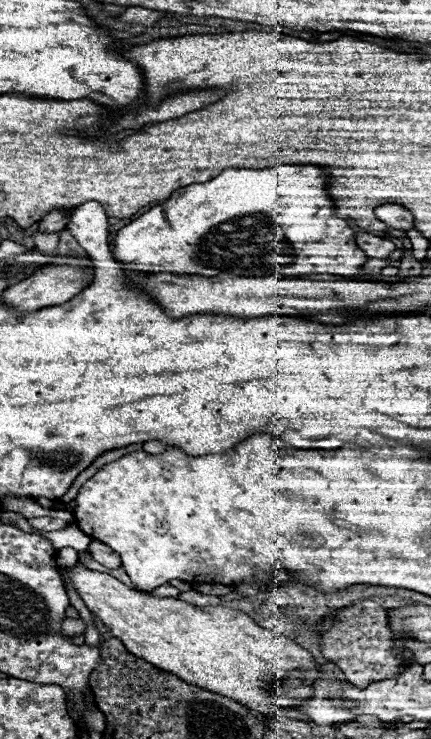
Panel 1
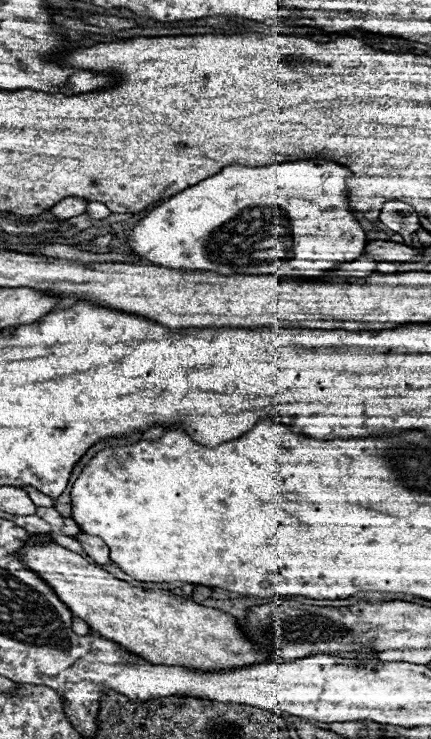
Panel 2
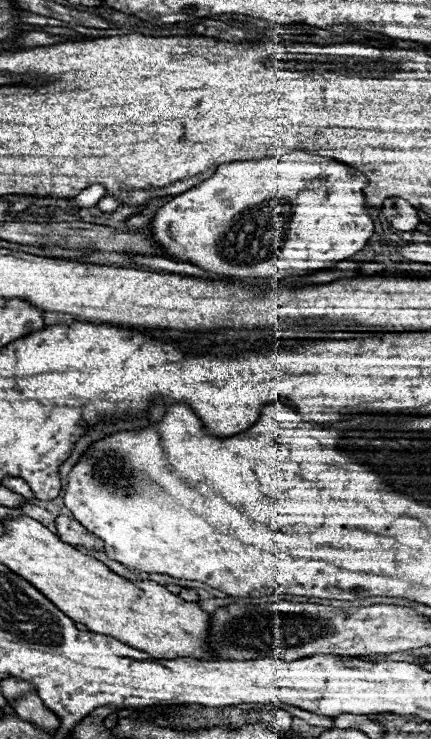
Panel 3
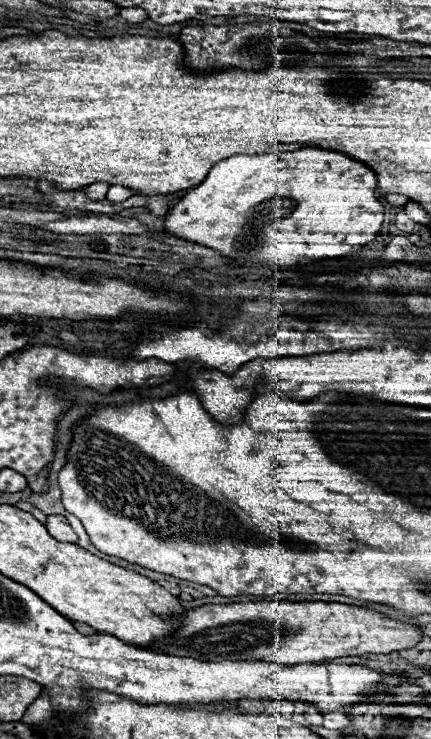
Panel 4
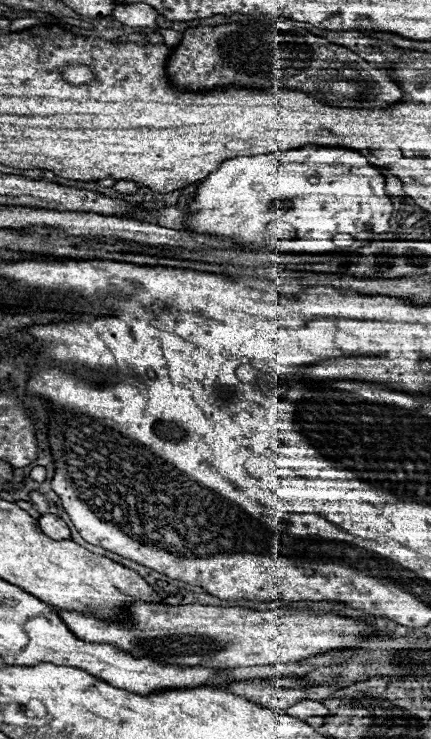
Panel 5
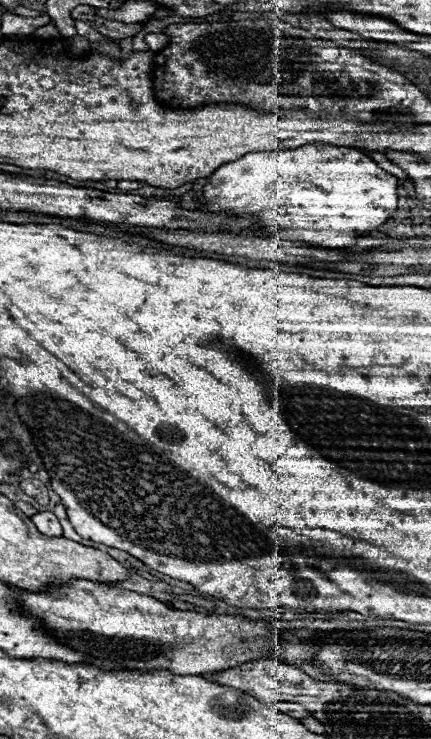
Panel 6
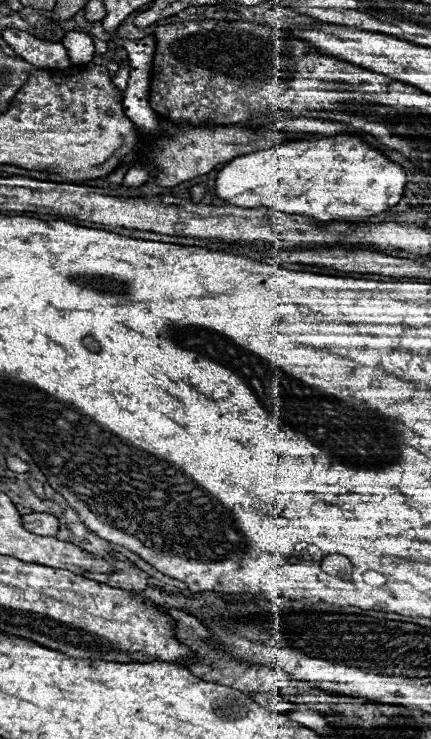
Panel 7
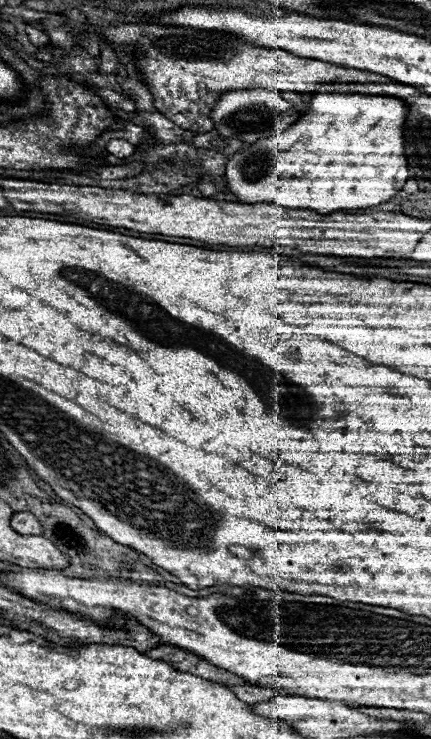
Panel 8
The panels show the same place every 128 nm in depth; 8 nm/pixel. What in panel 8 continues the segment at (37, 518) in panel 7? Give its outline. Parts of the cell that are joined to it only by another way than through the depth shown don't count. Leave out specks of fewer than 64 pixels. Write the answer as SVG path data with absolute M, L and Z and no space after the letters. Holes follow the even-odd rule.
M16 512L16 514L12 514L10 524L12 524L12 530L16 530L18 534L40 534L42 532L40 522L30 512Z

